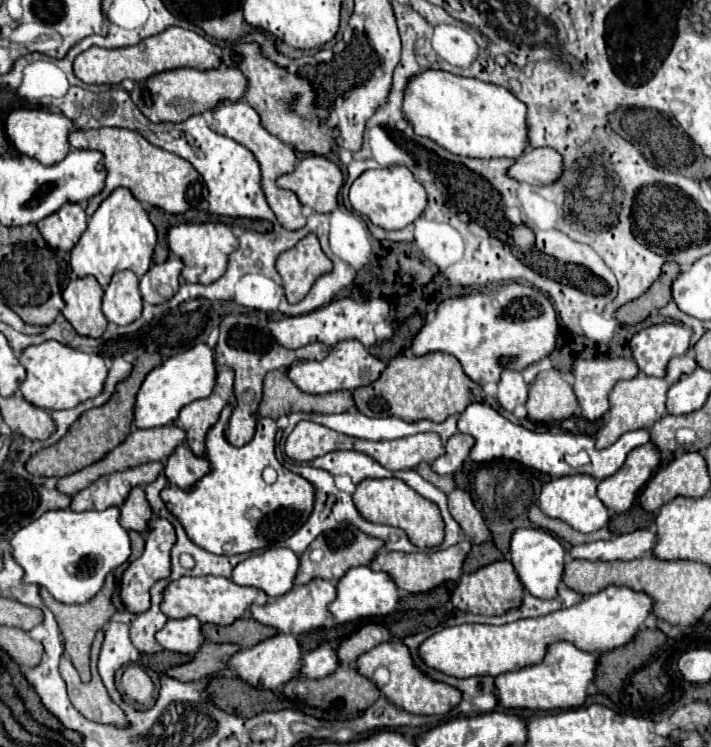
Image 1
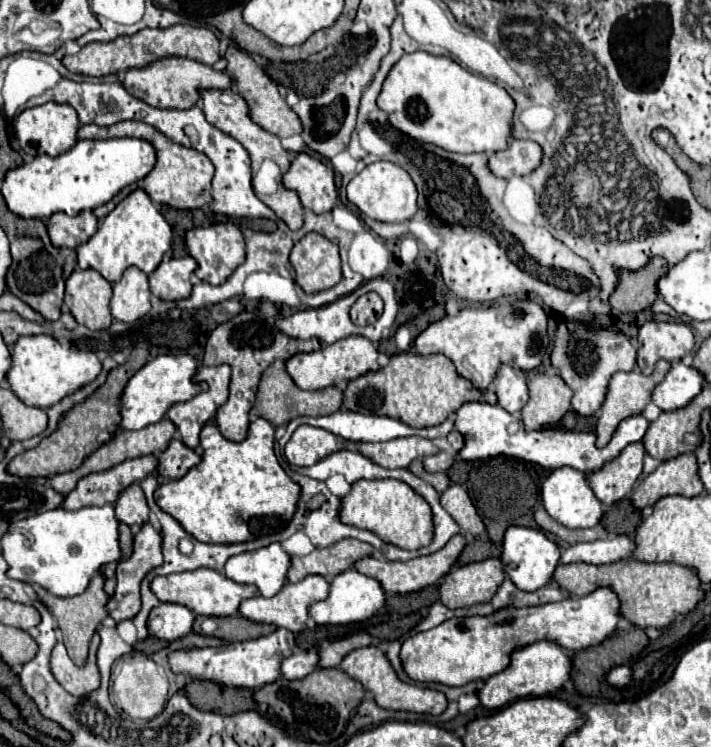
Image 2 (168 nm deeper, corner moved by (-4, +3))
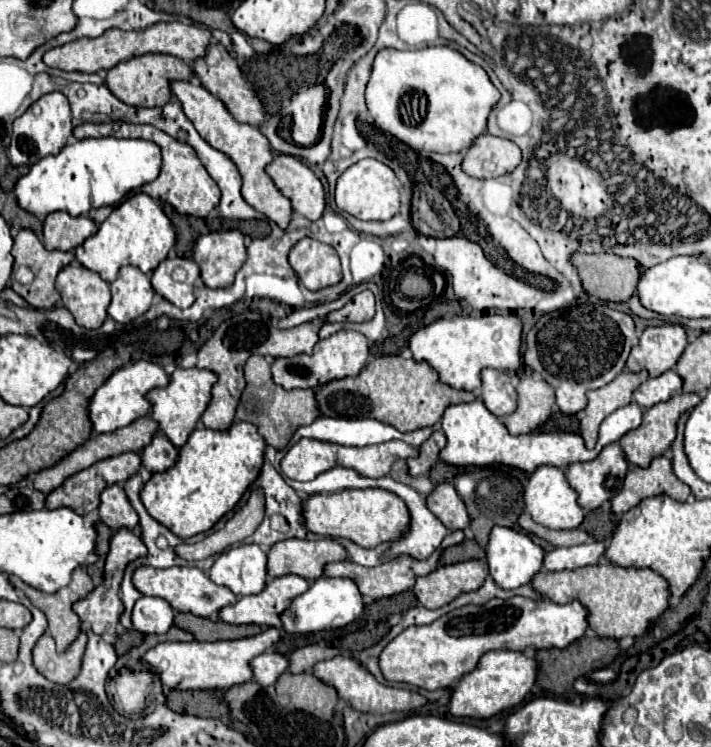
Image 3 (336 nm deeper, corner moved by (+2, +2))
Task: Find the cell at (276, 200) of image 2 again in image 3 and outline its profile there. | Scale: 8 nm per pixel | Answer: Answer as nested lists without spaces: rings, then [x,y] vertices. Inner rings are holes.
[[[172,82],[172,92],[174,92],[174,96],[180,98],[184,114],[190,118],[190,122],[194,124],[198,134],[210,146],[214,146],[216,150],[222,150],[226,156],[230,156],[234,160],[234,164],[238,166],[238,170],[242,174],[242,180],[244,180],[242,182],[242,198],[252,208],[256,208],[258,212],[268,216],[272,222],[276,222],[282,230],[286,230],[288,224],[290,224],[290,216],[292,216],[292,204],[274,186],[272,178],[264,170],[274,158],[268,138],[258,128],[254,128],[250,124],[240,124],[238,120],[234,120],[234,116],[228,112],[224,102],[220,98],[216,98],[214,94],[210,94],[202,84],[196,84],[196,82]]]

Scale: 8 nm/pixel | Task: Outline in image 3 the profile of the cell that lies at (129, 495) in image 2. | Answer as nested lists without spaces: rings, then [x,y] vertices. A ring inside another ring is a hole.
[[[112,484],[104,488],[100,494],[100,520],[108,524],[112,530],[118,528],[134,528],[138,524],[138,514],[132,508],[126,492],[122,486]]]

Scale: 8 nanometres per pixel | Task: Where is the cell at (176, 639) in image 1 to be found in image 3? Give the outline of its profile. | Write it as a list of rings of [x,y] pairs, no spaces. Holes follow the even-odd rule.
[[[142,596],[134,604],[132,624],[142,634],[166,634],[174,624],[174,610],[162,598]]]

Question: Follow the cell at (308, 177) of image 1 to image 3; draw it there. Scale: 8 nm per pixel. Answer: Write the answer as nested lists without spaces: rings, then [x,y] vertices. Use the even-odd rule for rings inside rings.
[[[288,154],[276,156],[266,172],[274,180],[276,188],[290,198],[292,208],[308,220],[318,220],[324,212],[326,198],[320,178],[300,160]]]

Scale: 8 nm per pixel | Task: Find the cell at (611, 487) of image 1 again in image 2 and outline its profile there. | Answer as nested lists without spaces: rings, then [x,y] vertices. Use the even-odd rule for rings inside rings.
[[[632,443],[626,445],[620,455],[608,461],[602,469],[588,473],[588,485],[602,505],[614,505],[632,491],[636,479],[642,475],[644,455],[644,445]]]

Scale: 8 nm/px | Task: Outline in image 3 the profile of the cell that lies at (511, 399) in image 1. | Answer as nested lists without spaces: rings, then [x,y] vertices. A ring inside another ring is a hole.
[[[484,368],[484,404],[486,408],[496,414],[498,418],[504,418],[516,410],[516,390],[510,384],[510,376],[504,370],[496,368]]]

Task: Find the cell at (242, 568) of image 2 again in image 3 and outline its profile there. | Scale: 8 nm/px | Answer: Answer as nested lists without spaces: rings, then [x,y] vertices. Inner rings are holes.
[[[242,544],[218,556],[210,568],[210,578],[238,596],[260,594],[268,582],[266,568],[268,554],[258,544]]]

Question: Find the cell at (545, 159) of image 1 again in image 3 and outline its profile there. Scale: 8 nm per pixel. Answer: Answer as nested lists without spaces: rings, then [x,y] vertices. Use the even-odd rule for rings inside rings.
[[[484,134],[464,152],[462,168],[474,178],[488,180],[510,174],[520,162],[522,150],[512,140]]]

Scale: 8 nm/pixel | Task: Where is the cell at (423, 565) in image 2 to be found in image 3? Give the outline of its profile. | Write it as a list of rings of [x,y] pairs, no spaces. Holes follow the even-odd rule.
[[[450,532],[450,534],[444,538],[442,546],[440,546],[430,558],[426,558],[426,560],[414,560],[414,558],[410,558],[410,556],[402,556],[402,558],[394,558],[394,560],[390,560],[390,562],[382,562],[382,564],[378,564],[378,566],[374,566],[374,568],[360,566],[360,564],[352,562],[352,560],[342,560],[342,562],[332,562],[330,566],[326,566],[326,574],[328,574],[328,576],[346,576],[346,578],[352,578],[352,580],[358,584],[362,596],[386,598],[386,596],[394,596],[394,594],[400,594],[400,592],[404,592],[404,590],[410,590],[410,588],[414,586],[414,578],[430,574],[430,572],[436,568],[436,564],[438,564],[438,560],[440,560],[442,552],[444,552],[448,546],[460,544],[462,540],[464,540],[464,532]]]

